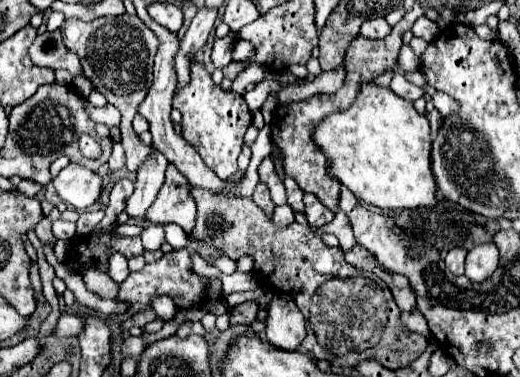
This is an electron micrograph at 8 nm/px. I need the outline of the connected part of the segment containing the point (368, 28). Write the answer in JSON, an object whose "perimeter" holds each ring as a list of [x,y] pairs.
{"perimeter":[[[375,18],[375,20],[367,20],[361,26],[361,34],[365,38],[385,38],[391,34],[391,26],[385,22],[385,18]]]}

